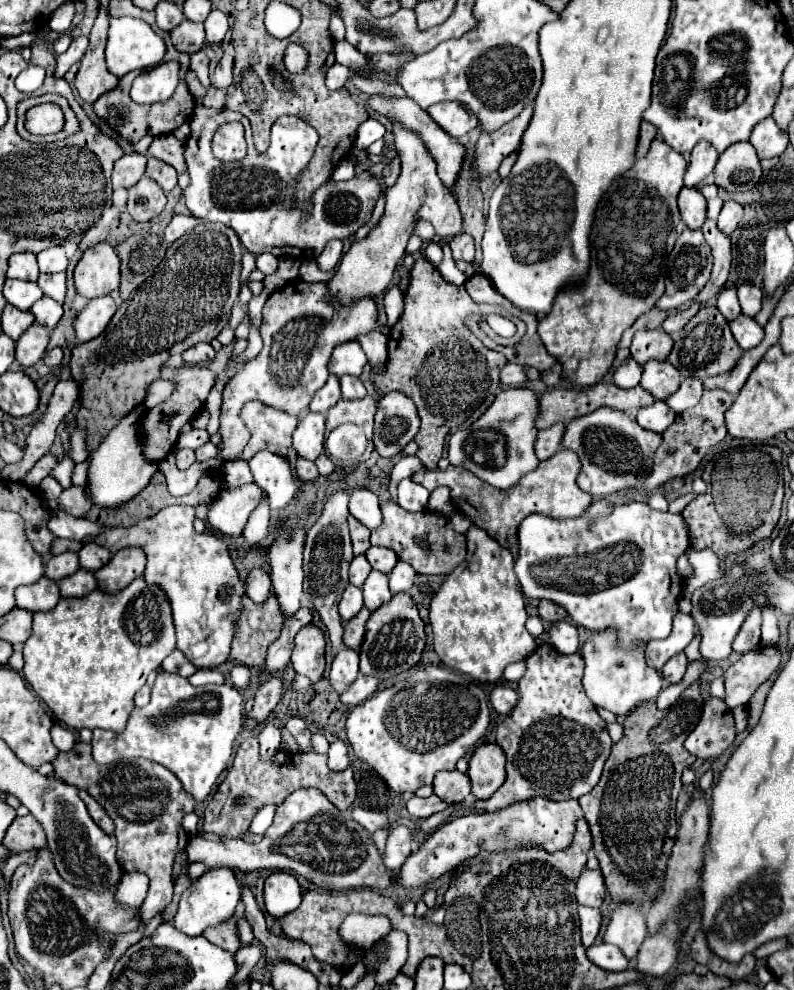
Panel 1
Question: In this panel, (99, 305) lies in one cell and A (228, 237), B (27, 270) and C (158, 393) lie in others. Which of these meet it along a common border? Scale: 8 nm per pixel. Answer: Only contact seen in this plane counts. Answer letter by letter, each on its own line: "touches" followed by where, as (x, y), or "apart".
A: touches (103, 330)
B: apart
C: apart

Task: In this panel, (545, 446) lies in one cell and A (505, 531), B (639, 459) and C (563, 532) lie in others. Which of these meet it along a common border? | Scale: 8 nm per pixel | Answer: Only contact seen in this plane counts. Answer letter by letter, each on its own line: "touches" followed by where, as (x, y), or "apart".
A: touches (552, 455)
B: touches (563, 436)
C: apart

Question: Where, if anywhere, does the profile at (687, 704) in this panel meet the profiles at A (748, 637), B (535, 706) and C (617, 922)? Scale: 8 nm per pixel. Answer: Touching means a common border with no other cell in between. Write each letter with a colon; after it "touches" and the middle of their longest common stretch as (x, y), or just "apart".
A: apart
B: touches (601, 774)
C: touches (632, 901)

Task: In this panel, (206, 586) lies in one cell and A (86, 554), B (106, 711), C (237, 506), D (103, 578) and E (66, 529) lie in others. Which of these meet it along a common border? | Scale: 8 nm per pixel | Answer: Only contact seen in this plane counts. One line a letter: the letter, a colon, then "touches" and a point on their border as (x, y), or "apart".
A: touches (100, 545)
B: touches (170, 606)
C: touches (218, 534)
D: touches (141, 551)
E: touches (93, 534)

